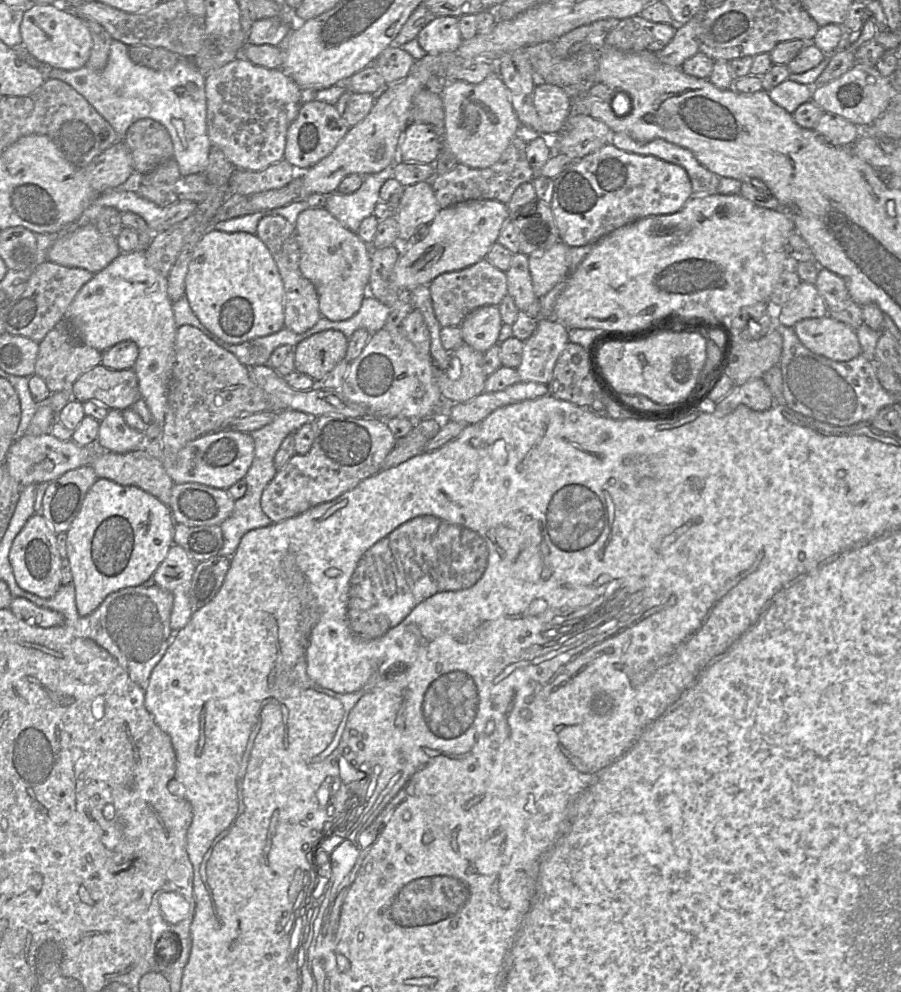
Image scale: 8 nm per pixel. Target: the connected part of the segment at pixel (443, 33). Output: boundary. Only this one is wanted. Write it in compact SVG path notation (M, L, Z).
M438 16L417 35L421 48L428 54L440 54L456 50L463 39L459 31L459 18Z

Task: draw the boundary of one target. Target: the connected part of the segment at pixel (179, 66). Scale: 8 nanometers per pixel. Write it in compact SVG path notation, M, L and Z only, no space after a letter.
M113 40L110 45L107 64L101 71L93 70L87 66L77 70L63 70L45 66L46 76L59 79L70 85L113 127L120 138L123 138L128 128L139 119L151 118L161 123L171 137L174 149L173 158L178 164L180 175L187 176L202 173L208 165L208 157L212 146L206 123L206 74L203 74L197 68L193 58L186 57L179 57L179 61L173 68L163 71L137 65L129 57L129 46L118 40Z

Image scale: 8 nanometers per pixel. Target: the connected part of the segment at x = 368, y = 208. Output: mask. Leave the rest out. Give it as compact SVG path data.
M393 166L363 177L362 185L351 194L334 192L327 195L325 208L347 229L357 233L362 221L374 215L376 204L381 201L380 189L389 178L393 177Z

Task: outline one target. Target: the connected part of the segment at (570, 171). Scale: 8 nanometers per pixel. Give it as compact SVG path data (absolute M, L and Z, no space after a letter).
M608 142L574 160L553 179L550 207L560 240L569 247L594 245L602 237L638 219L672 214L693 196L687 172L652 155L627 152Z

